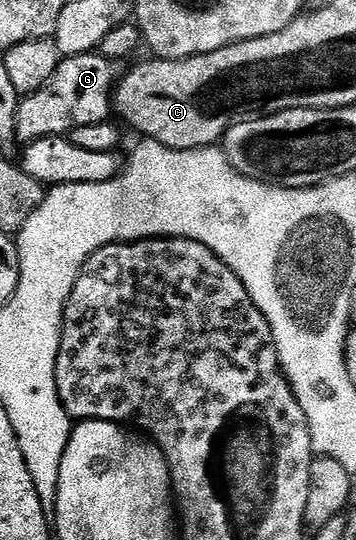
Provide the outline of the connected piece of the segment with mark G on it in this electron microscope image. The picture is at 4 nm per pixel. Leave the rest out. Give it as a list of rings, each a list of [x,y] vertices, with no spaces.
[[[98,53],[69,55],[61,58],[59,65],[50,77],[50,81],[46,85],[42,85],[42,89],[21,98],[16,110],[17,140],[21,144],[27,145],[39,139],[67,136],[74,129],[82,129],[86,125],[109,122],[114,111],[114,88],[122,75],[120,67],[121,64],[117,60],[107,59]]]

